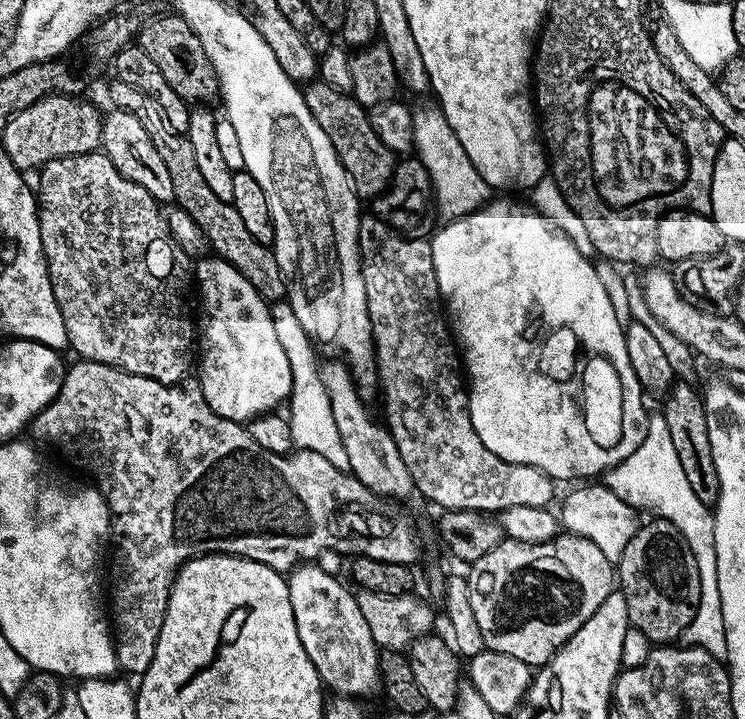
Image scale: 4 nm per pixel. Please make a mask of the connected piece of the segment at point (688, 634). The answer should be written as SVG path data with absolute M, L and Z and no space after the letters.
M649 415L648 433L642 446L638 446L638 450L634 450L630 458L603 473L602 482L610 490L614 490L614 494L618 494L618 498L622 498L622 502L626 502L631 508L641 513L652 512L648 514L678 526L696 559L700 583L698 610L694 614L694 622L686 626L682 640L685 645L706 650L716 660L723 661L728 651L722 622L722 598L718 598L718 554L714 554L714 512L709 505L700 501L698 494L694 494L693 488L690 487L690 482L682 470L682 462L678 462L674 441L670 438L670 430L663 415Z

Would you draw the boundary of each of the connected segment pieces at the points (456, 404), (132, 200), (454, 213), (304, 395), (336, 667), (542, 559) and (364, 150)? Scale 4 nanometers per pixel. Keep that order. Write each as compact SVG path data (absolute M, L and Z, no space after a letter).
M364 214L360 218L360 269L362 278L366 282L366 306L370 314L370 326L372 337L376 343L376 375L378 377L379 391L384 391L384 412L388 415L386 427L392 433L394 442L398 446L398 454L402 462L406 462L406 470L410 470L410 478L416 483L416 492L424 495L426 499L433 500L444 510L453 508L465 508L485 514L499 514L507 508L514 506L534 506L535 508L548 508L552 500L552 477L546 475L542 470L525 464L511 464L498 454L490 454L486 446L482 446L482 438L474 430L470 422L470 410L468 409L468 390L465 377L462 375L462 360L458 355L457 345L454 343L453 333L450 331L449 321L446 319L446 309L440 298L438 290L438 278L434 270L434 258L432 257L432 245L427 239L402 236L395 228L391 228L386 222L382 222L375 214Z
M102 150L89 152L86 156L63 156L57 160L46 162L39 169L40 192L38 188L38 215L40 218L40 237L44 261L48 264L48 277L54 290L54 298L58 310L62 310L64 319L64 332L72 343L77 357L103 364L111 364L114 368L121 368L123 372L138 374L146 378L154 378L163 384L178 384L185 379L188 367L193 367L192 347L198 344L198 324L192 321L192 308L188 305L188 284L190 288L190 268L184 264L176 264L178 245L168 231L168 222L165 213L142 186L130 182L110 162L110 158Z
M439 107L416 108L412 125L414 126L415 155L426 166L432 179L432 195L437 213L445 221L456 220L460 216L468 216L472 212L479 212L490 200L488 183L478 174L474 162L466 158L466 150L462 150L462 142L454 134L454 130L446 122Z
M287 299L275 301L270 311L274 322L274 334L278 334L278 343L281 344L282 351L286 353L286 358L290 362L292 395L286 401L286 415L292 443L297 449L317 452L322 454L322 458L326 458L326 462L334 462L334 466L347 469L346 449L342 446L342 437L338 434L338 425L334 422L334 410L330 410L330 398L320 377L319 365L316 364L317 353L314 345L309 340L306 330L302 330Z
M305 562L292 569L291 572L287 573L286 579L288 581L288 589L290 590L290 610L294 610L294 622L298 626L298 638L302 642L302 650L306 650L306 654L310 658L310 662L314 662L314 670L318 670L321 681L333 693L341 696L354 696L357 698L365 698L372 691L377 691L380 688L380 654L381 649L376 647L374 638L370 634L370 626L366 626L366 618L362 618L362 610L358 610L358 602L356 601L353 589L349 587L347 583L343 584L343 579L326 574L325 571L320 570L319 566L315 562Z
M558 534L541 544L505 538L490 550L490 554L482 554L482 558L475 560L466 575L470 586L470 606L474 609L478 630L482 630L485 649L510 654L510 658L518 658L518 662L526 662L529 666L547 664L614 590L613 561L608 560L606 554L602 554L602 550L598 550L598 546L588 538L571 534Z
M312 82L303 89L304 101L308 104L310 114L326 130L326 138L330 138L330 146L338 154L340 164L346 170L357 197L375 198L385 192L392 183L392 174L398 163L397 153L390 151L378 138L369 113L357 100L347 92L339 92L323 82Z

